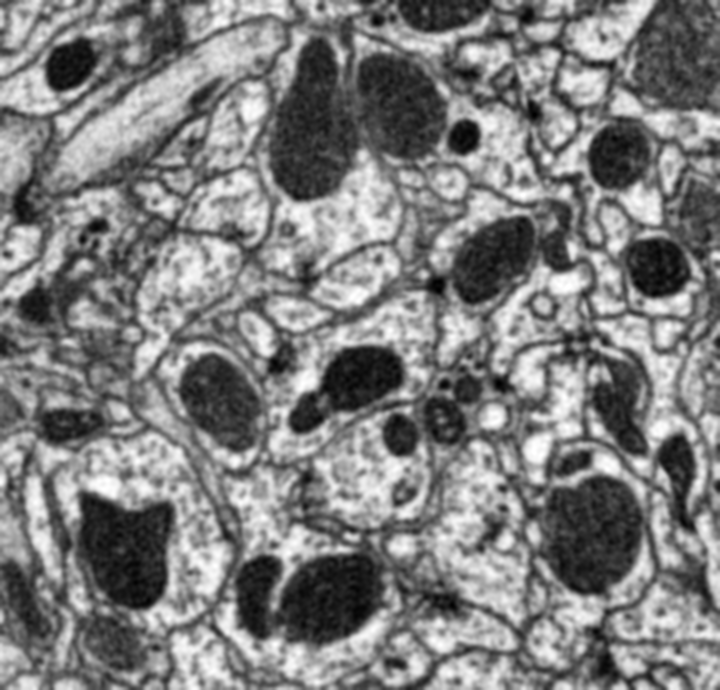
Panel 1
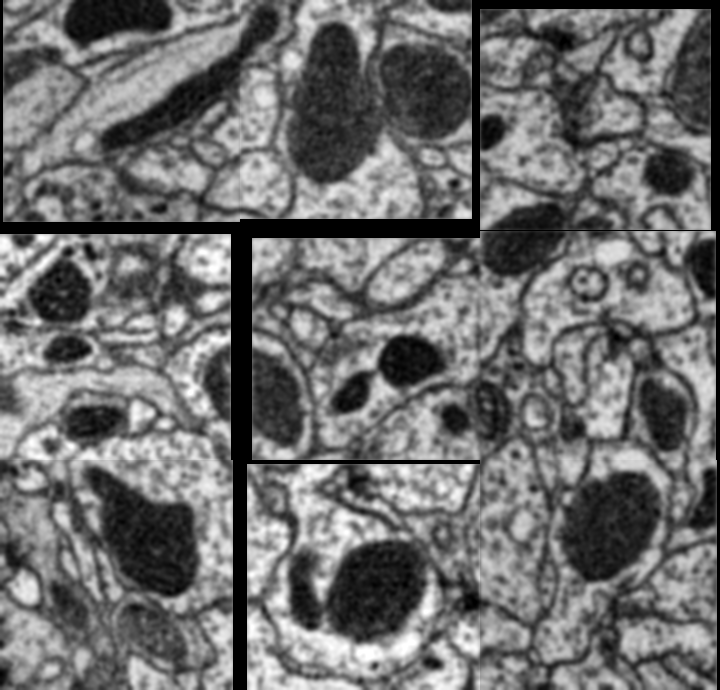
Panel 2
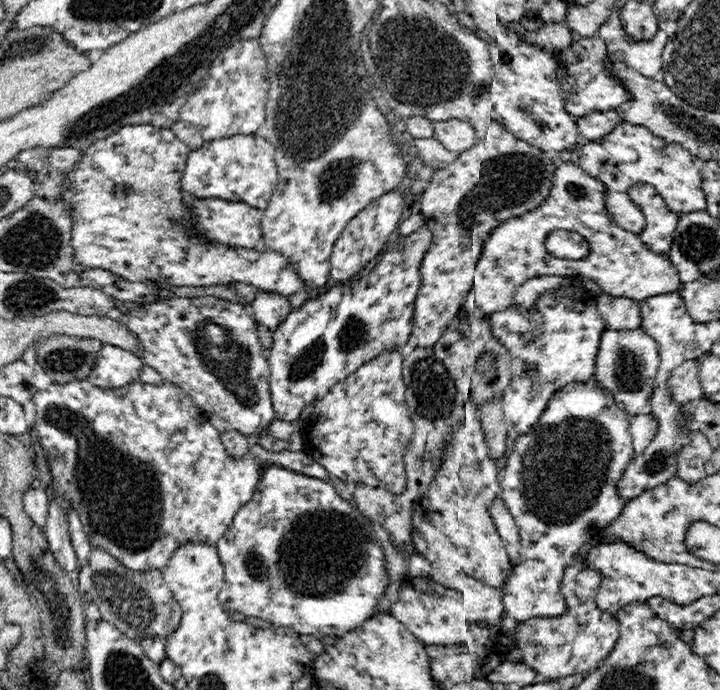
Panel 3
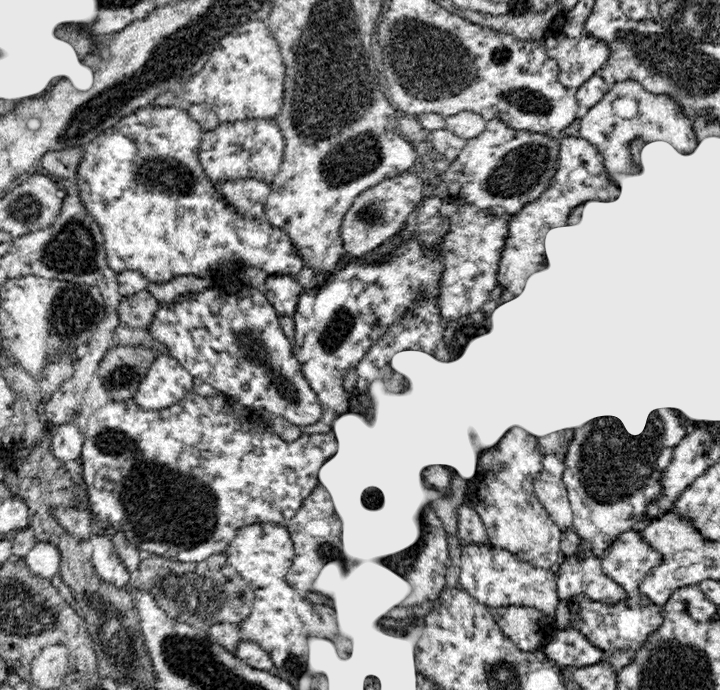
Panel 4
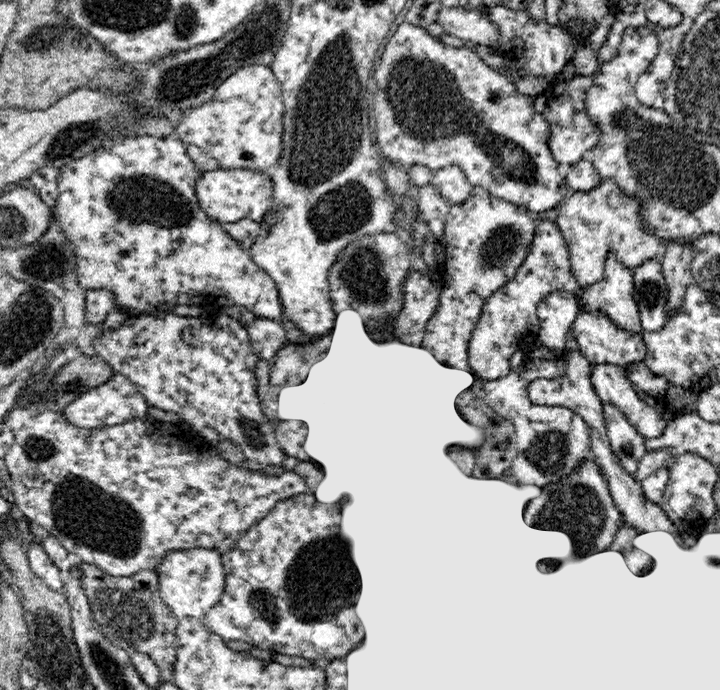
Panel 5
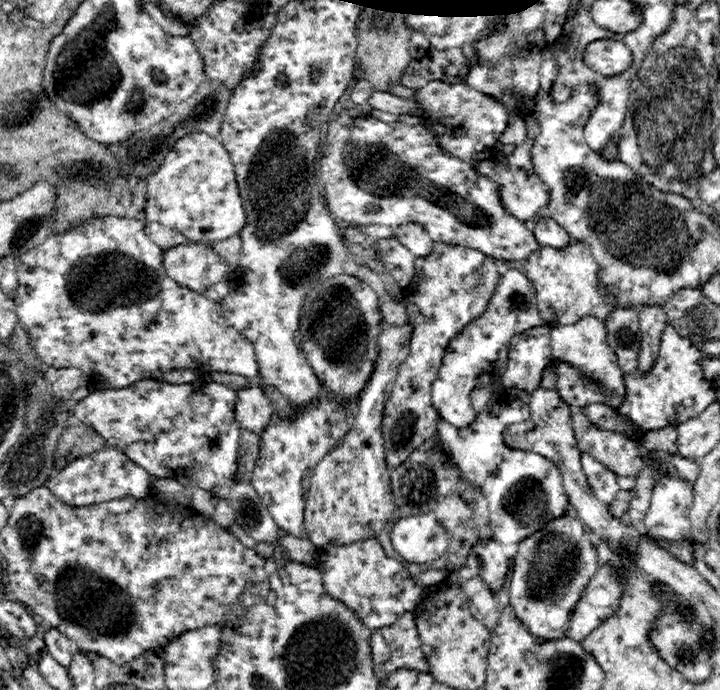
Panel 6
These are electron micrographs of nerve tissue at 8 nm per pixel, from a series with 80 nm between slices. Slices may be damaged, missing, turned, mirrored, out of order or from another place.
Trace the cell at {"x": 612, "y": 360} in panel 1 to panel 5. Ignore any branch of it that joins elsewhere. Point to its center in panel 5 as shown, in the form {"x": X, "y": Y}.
{"x": 628, "y": 445}

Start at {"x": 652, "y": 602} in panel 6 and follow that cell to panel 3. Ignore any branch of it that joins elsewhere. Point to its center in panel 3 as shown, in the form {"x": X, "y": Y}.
{"x": 632, "y": 576}

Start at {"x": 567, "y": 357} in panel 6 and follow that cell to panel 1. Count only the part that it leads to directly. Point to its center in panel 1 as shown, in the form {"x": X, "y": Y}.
{"x": 618, "y": 232}

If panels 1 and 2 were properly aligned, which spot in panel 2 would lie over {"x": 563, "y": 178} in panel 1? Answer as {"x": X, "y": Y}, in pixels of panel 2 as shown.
{"x": 609, "y": 191}

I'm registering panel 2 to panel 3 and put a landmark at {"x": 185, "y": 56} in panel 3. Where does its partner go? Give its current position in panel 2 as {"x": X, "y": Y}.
{"x": 204, "y": 78}

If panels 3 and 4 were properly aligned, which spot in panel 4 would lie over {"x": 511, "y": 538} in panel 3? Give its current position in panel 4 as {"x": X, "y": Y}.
{"x": 562, "y": 520}

